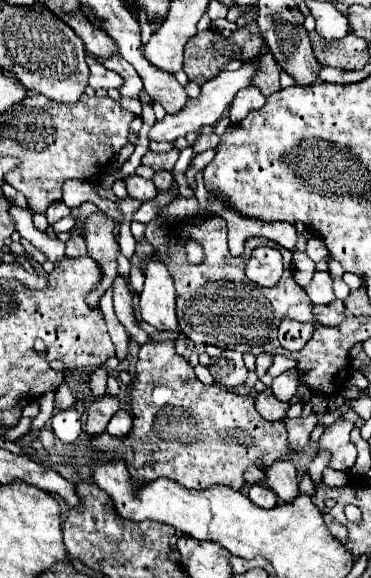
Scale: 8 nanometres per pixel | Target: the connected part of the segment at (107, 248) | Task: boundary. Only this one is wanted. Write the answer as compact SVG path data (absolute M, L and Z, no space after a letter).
M101 211L89 215L83 219L83 235L87 241L89 257L95 259L103 269L103 279L99 283L99 289L91 291L87 297L87 303L91 307L99 307L99 299L109 289L117 277L117 255L119 249L119 235L115 233L117 223L103 215Z

